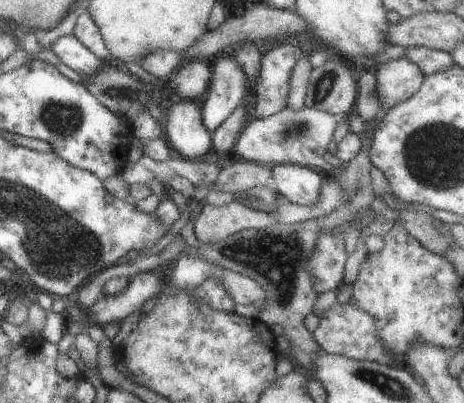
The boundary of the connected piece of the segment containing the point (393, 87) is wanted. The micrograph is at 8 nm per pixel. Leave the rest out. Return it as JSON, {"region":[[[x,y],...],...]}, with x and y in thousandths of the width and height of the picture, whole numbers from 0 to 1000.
{"region":[[[873,141],[817,159],[806,186],[810,241],[825,270],[849,266],[892,236],[916,191],[905,169]]]}

